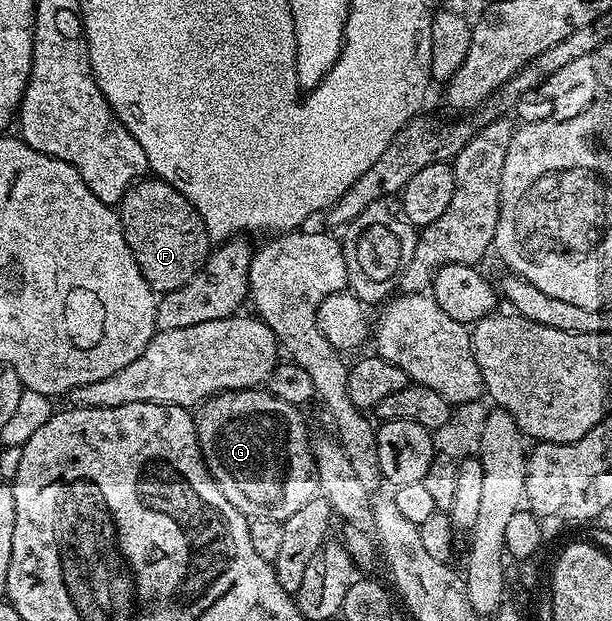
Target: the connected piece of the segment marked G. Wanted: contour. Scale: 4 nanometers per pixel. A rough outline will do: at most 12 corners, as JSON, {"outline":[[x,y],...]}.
{"outline":[[267,388],[194,411],[203,462],[248,520],[320,493],[300,407]]}

